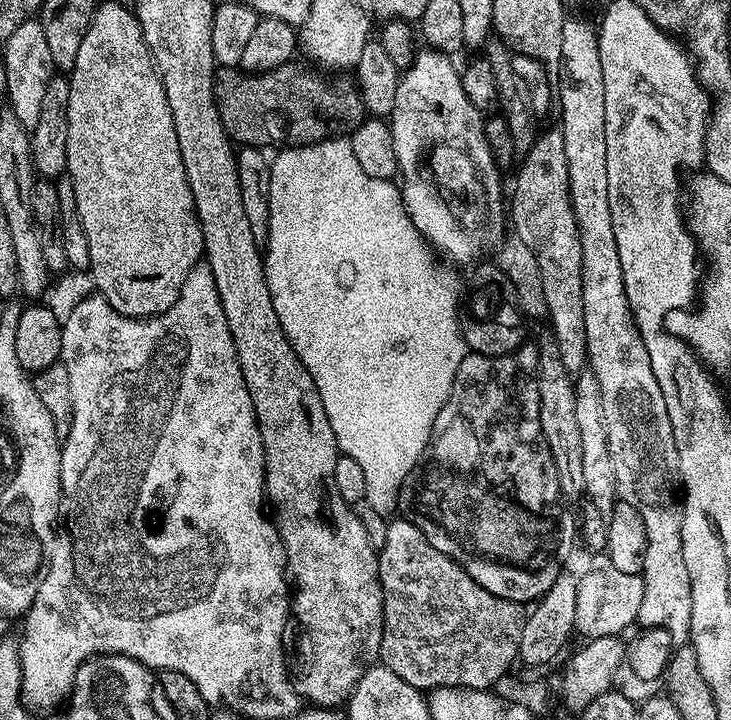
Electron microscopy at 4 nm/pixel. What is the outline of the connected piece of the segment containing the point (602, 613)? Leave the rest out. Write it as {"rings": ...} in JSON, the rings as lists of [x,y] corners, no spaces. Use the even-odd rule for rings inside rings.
{"rings":[[[600,558],[597,564],[592,564],[584,573],[579,573],[576,581],[576,601],[574,602],[575,631],[581,632],[584,638],[593,640],[603,636],[620,636],[624,634],[631,624],[638,621],[638,606],[642,606],[642,590],[644,589],[643,575],[635,576],[626,574],[623,570],[617,570],[607,558]]]}

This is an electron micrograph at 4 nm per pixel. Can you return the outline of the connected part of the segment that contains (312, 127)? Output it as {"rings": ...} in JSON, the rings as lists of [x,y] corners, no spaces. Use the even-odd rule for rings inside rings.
{"rings":[[[289,62],[268,72],[245,72],[236,66],[215,69],[212,93],[229,140],[261,150],[268,150],[271,144],[316,144],[320,140],[351,134],[364,123],[364,100],[351,79],[336,80],[331,84],[315,72],[315,67],[296,63]]]}

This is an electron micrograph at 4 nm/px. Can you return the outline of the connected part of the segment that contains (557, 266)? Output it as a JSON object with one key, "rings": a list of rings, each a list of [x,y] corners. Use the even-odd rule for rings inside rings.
{"rings":[[[558,130],[541,131],[528,152],[523,153],[524,160],[515,169],[516,189],[510,196],[510,228],[515,236],[538,258],[538,270],[542,270],[542,294],[548,307],[546,317],[550,330],[558,342],[558,351],[562,354],[562,363],[571,374],[576,374],[585,367],[588,360],[586,350],[586,314],[582,302],[582,242],[578,222],[574,218],[572,199],[570,198],[570,170],[566,166],[566,146]]]}

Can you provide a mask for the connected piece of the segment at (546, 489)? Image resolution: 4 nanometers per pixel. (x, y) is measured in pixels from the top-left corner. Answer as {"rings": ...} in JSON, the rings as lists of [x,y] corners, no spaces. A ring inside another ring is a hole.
{"rings":[[[531,342],[521,344],[517,352],[511,352],[505,356],[483,356],[477,352],[468,352],[464,357],[462,366],[456,368],[456,377],[452,383],[452,389],[448,395],[448,401],[442,406],[438,418],[432,427],[432,436],[428,440],[428,446],[424,450],[424,455],[418,465],[413,470],[412,475],[404,479],[404,485],[400,488],[400,502],[398,512],[403,519],[409,520],[434,546],[434,550],[442,550],[442,554],[451,556],[453,560],[460,563],[490,594],[498,598],[513,600],[515,604],[521,606],[529,602],[535,602],[544,595],[546,590],[550,590],[553,582],[562,574],[560,563],[568,556],[568,547],[572,544],[572,532],[568,528],[560,529],[560,524],[552,520],[552,507],[556,500],[561,499],[560,483],[558,482],[558,470],[552,461],[550,450],[544,441],[542,435],[542,426],[540,425],[540,403],[538,402],[538,386],[536,385],[536,371],[538,370],[537,345]]]}

